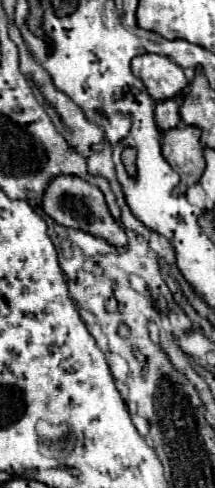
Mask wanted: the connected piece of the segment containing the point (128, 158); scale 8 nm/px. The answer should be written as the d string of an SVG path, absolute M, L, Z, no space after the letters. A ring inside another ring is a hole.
M127 147L125 151L123 151L123 155L121 155L121 159L123 159L123 163L125 163L125 169L129 171L129 175L131 177L135 177L135 157L137 157L137 151L133 149L133 147Z

